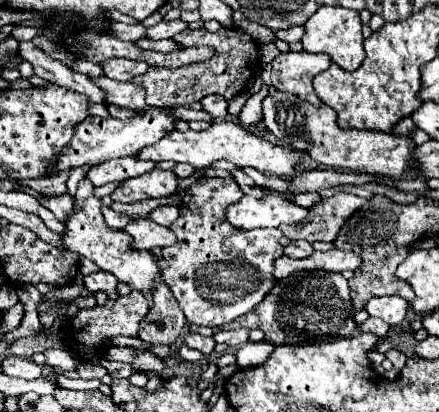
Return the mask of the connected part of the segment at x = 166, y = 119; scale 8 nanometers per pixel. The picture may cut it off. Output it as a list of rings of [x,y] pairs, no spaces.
[[[146,108],[144,112],[138,112],[132,118],[126,120],[118,120],[118,118],[86,118],[84,122],[80,122],[74,128],[74,136],[72,136],[72,144],[68,148],[64,148],[64,152],[60,154],[58,162],[52,166],[52,174],[64,170],[64,168],[76,168],[82,164],[100,164],[112,158],[124,158],[124,156],[134,156],[136,152],[140,152],[146,146],[156,144],[160,138],[164,138],[168,132],[174,130],[174,124],[178,122],[178,118],[172,116],[174,108]]]

